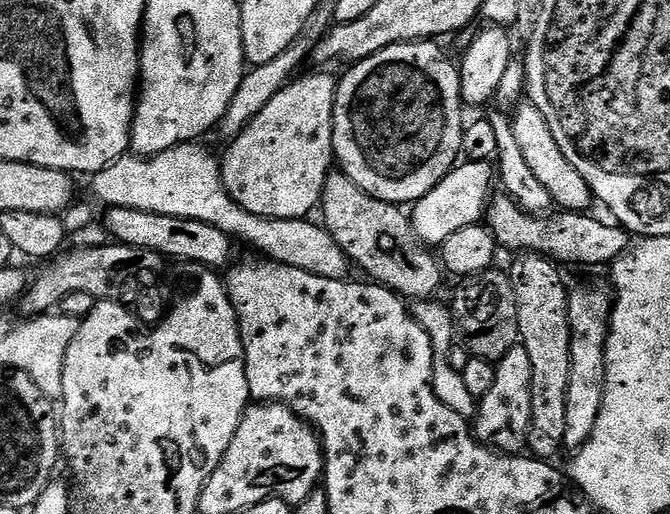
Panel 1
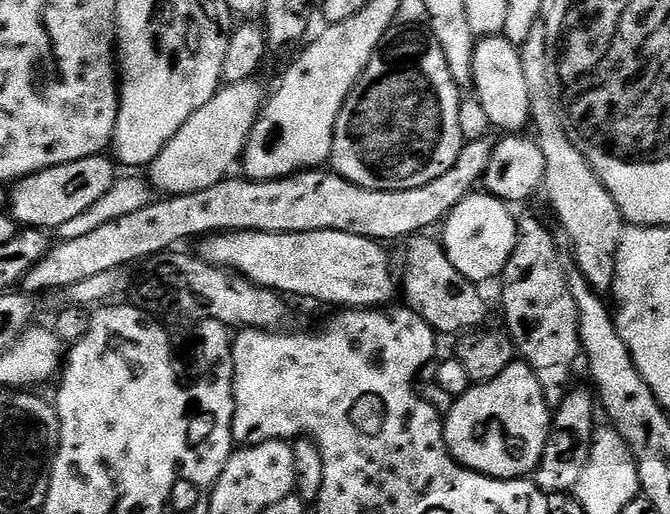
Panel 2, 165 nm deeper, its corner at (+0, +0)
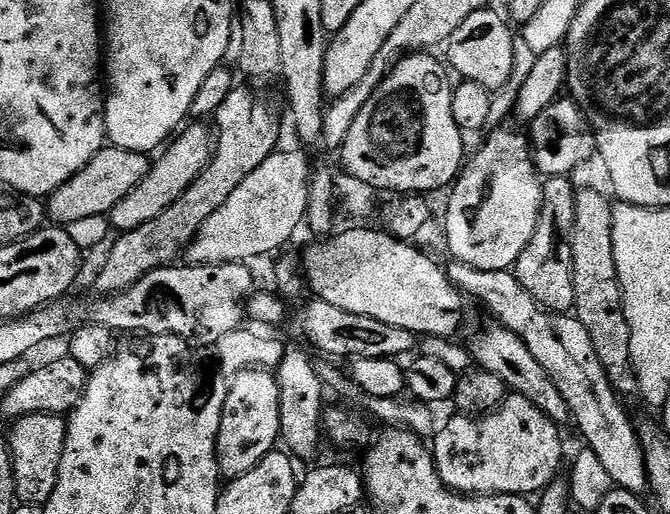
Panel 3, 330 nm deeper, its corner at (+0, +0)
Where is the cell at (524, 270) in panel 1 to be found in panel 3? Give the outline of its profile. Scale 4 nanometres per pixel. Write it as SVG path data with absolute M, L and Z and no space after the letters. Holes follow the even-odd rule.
M550 176L543 181L544 193L540 206L538 226L522 254L514 265L518 282L522 282L524 289L549 312L571 313L576 307L574 302L574 282L572 281L572 231L574 230L574 206L576 192L572 188L573 181L566 176Z

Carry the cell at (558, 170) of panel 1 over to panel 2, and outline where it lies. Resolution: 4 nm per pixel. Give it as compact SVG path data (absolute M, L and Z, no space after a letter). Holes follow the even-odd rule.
M503 34L475 41L472 87L474 98L486 109L486 118L490 118L493 129L501 128L499 131L504 134L520 134L529 127L532 119L530 94L526 91L522 75L520 49L511 44Z

